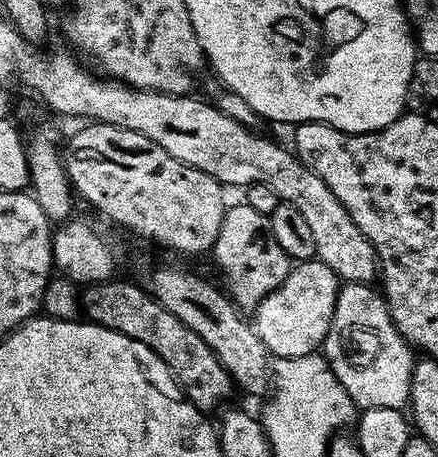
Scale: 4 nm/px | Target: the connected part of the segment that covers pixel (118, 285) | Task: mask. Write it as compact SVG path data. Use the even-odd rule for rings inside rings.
M114 277L103 283L95 283L84 288L81 294L81 310L84 318L100 327L115 329L115 333L123 333L135 341L143 341L147 349L151 349L164 361L167 369L181 386L185 396L200 411L212 413L224 399L229 399L235 392L235 384L215 355L213 350L196 335L194 330L187 329L175 313L167 313L159 301L155 301L141 288L136 281L128 283L125 279Z

